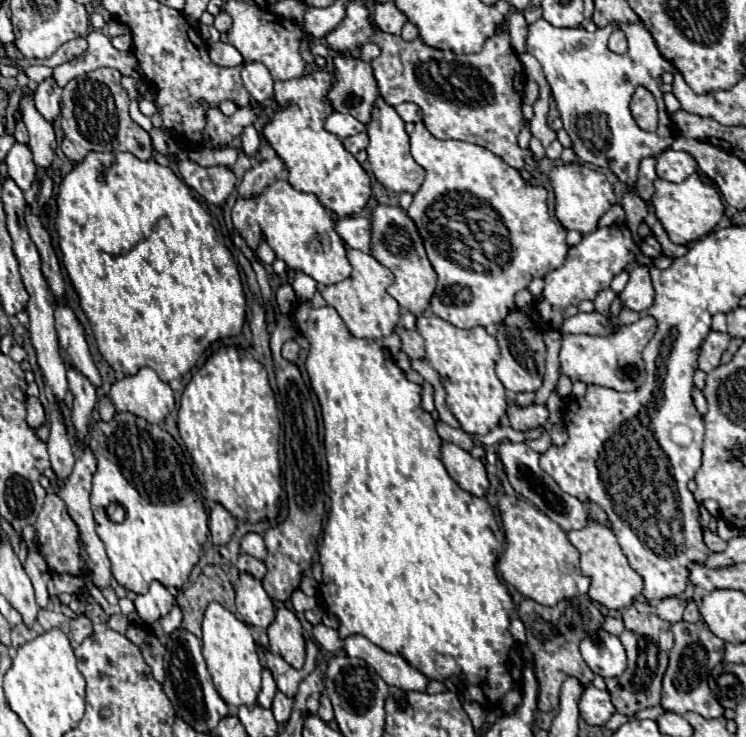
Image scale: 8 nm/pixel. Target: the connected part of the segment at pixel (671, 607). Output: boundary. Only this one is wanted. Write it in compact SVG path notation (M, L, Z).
M662 598L656 604L656 614L658 618L666 620L666 622L678 622L682 620L682 612L684 612L684 604L680 598Z

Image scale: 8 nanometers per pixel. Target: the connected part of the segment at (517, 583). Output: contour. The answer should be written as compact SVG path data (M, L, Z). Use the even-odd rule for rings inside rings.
M516 496L498 500L500 518L506 534L506 550L498 560L498 574L526 598L544 606L554 606L558 600L582 596L588 592L590 580L578 568L578 550L570 544L566 532L546 514Z

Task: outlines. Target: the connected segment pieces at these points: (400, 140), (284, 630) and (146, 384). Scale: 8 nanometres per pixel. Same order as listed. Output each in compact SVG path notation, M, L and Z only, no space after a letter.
M378 96L376 104L374 104L372 118L366 124L366 132L370 136L370 144L366 148L368 162L370 162L370 168L372 168L374 176L378 178L378 182L382 182L388 190L394 190L394 192L416 192L422 186L426 172L422 172L422 166L416 164L414 158L410 156L410 140L404 130L402 118L396 114L396 110L392 106L386 104L386 100L382 96Z
M276 610L276 620L266 630L270 638L270 652L280 654L292 668L300 670L306 660L302 626L292 610Z
M150 368L118 380L110 390L110 398L118 412L130 412L148 424L164 422L174 408L172 388Z

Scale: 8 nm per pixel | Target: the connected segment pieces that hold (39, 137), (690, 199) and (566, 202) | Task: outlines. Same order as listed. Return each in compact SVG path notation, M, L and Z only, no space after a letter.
M30 94L22 96L20 108L22 108L22 116L24 116L22 120L30 134L28 146L34 154L34 164L36 164L38 172L44 174L50 168L54 150L56 150L56 138L54 138L52 124L42 120L42 116L38 116L38 110L34 108L34 98Z
M698 174L688 176L680 184L656 178L654 188L656 190L652 196L652 204L654 204L656 216L662 222L664 230L668 232L668 236L674 244L690 244L690 242L700 240L720 222L720 218L724 214L724 206L722 206L718 192L710 184L702 182L702 178Z
M578 162L560 164L550 170L548 178L552 182L554 196L556 196L556 218L566 230L578 230L582 234L594 232L598 218L616 202L612 184L598 168L578 164Z

